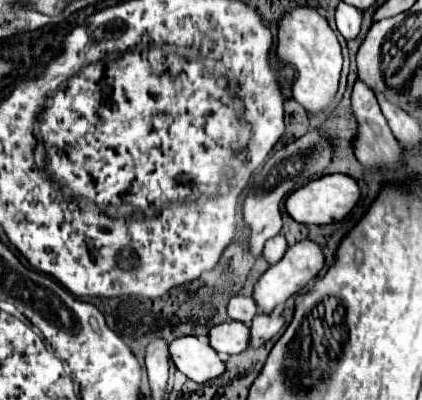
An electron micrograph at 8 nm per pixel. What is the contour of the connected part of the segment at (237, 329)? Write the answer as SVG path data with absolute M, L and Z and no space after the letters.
M227 320L209 330L209 344L223 354L241 354L249 348L249 328L237 320Z

